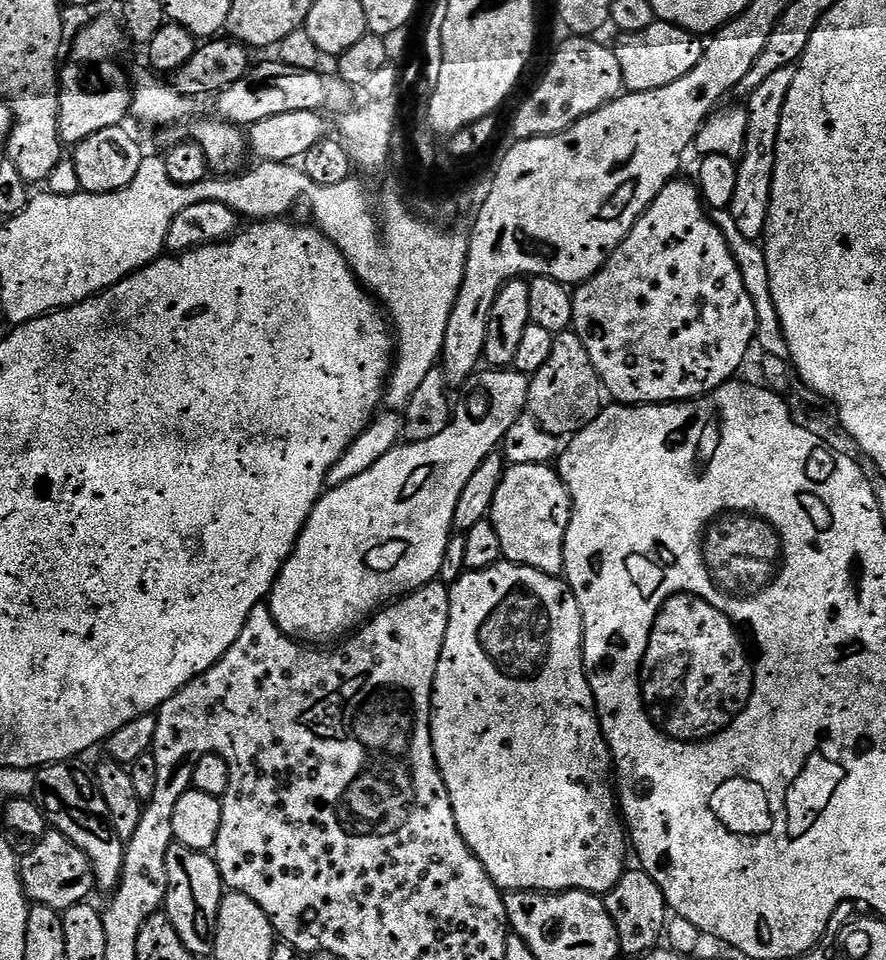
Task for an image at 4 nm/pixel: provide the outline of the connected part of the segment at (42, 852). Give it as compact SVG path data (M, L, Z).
M55 830L45 831L44 837L29 852L19 857L20 881L24 895L33 905L41 904L57 910L72 908L75 904L85 903L96 888L96 875L90 858L70 838Z

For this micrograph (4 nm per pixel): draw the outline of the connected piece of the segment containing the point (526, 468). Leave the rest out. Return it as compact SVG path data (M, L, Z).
M547 463L505 467L498 494L494 494L490 519L494 530L498 530L502 557L507 563L563 577L564 543L571 517L572 496L555 467Z

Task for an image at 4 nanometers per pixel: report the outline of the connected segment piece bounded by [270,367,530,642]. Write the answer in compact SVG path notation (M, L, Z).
M489 367L488 372L480 370L473 375L467 385L468 393L464 396L464 401L455 405L452 413L452 423L442 430L442 434L437 434L434 438L426 438L426 442L401 443L396 448L390 450L385 457L374 463L370 469L365 470L356 478L348 482L342 482L337 488L328 488L324 495L314 506L302 534L296 539L294 550L290 558L282 566L278 578L274 582L270 593L270 607L274 622L282 629L287 636L291 636L297 642L307 641L307 636L321 636L324 640L332 640L335 636L344 638L353 630L359 629L377 610L397 601L401 596L408 595L409 592L417 592L423 584L433 583L440 575L443 555L446 554L447 542L454 535L452 523L454 522L454 510L458 506L458 497L462 495L462 489L466 487L466 482L470 482L470 474L482 466L482 462L487 456L493 455L508 440L511 428L520 420L520 415L528 408L528 386L529 377L523 376L515 370L505 370L503 368Z

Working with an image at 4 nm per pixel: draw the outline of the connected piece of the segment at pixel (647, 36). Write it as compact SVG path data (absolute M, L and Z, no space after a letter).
M663 22L646 26L646 30L625 32L619 39L614 44L614 51L618 66L622 66L624 86L628 92L658 90L662 86L670 86L670 82L678 82L678 78L686 78L686 74L700 64L706 47L699 35L687 32L677 24Z

